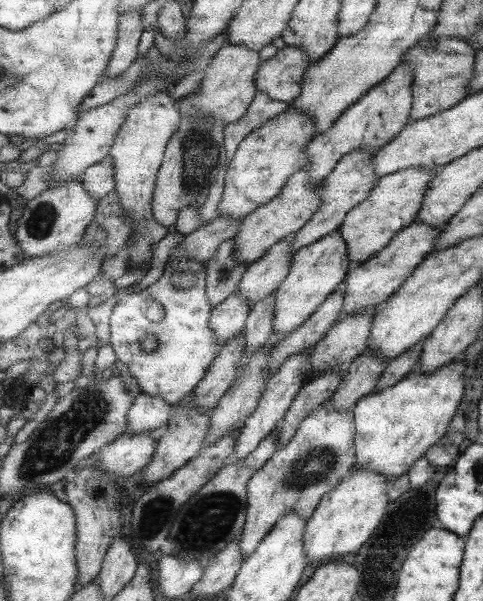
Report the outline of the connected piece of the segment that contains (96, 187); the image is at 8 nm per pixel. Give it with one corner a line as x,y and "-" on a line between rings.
111,155
103,157
103,160
87,169
81,175
83,189
91,193
91,197
100,200
107,197
115,189
115,167
111,161

